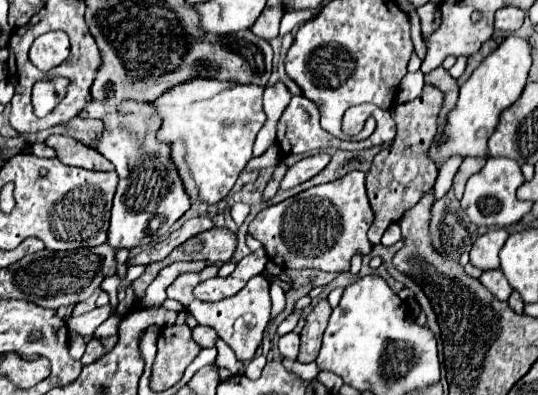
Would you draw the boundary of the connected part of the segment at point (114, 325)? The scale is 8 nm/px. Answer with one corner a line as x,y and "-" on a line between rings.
112,315
101,324
101,327
97,328
93,337
109,337
109,335
117,333
120,321
121,317
119,315

